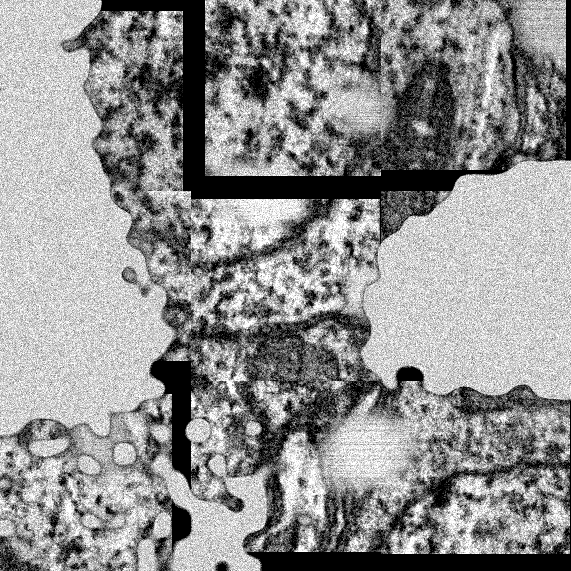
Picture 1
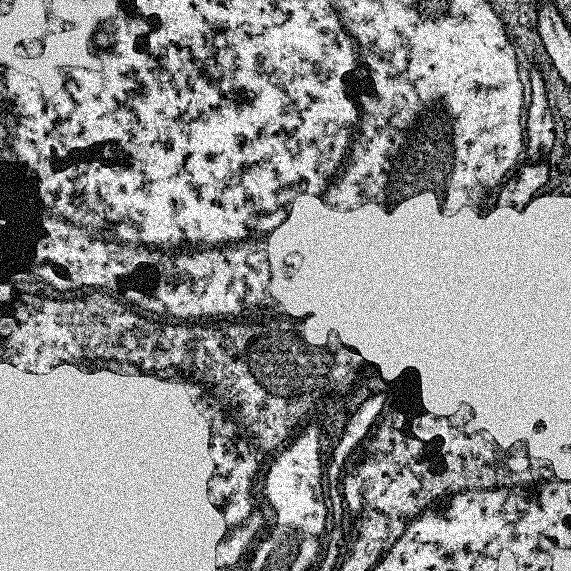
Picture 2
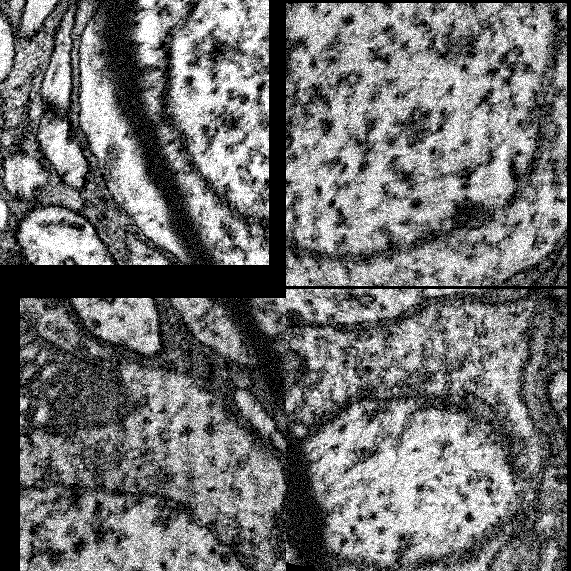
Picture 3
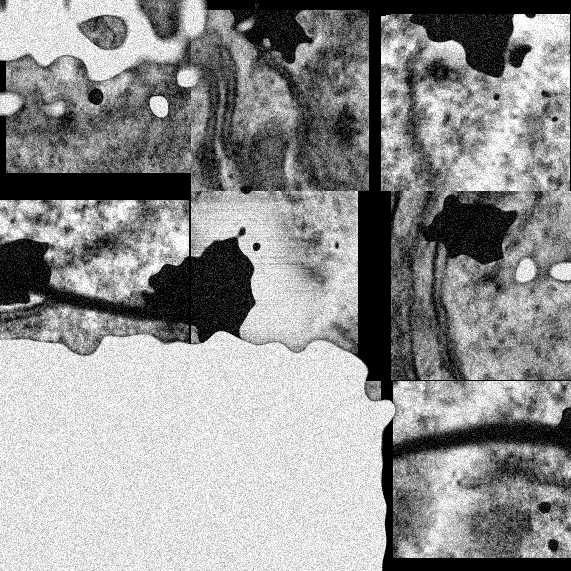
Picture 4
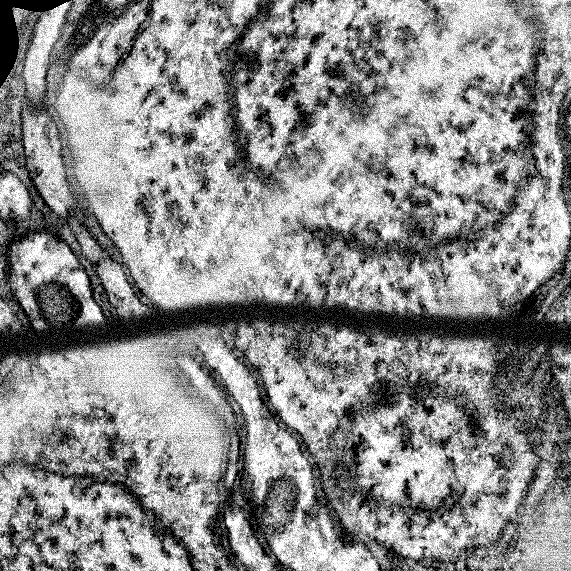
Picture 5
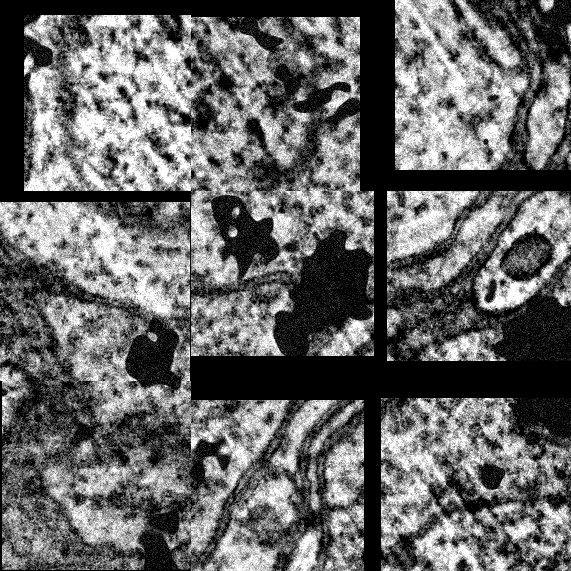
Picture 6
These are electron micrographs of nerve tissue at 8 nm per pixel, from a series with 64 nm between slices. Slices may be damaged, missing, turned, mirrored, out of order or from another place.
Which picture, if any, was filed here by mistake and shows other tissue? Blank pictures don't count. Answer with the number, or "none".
none

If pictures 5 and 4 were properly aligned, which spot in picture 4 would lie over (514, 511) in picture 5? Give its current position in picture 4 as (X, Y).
(143, 114)

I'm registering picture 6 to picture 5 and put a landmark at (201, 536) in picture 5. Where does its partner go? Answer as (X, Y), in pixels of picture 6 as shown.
(345, 560)

